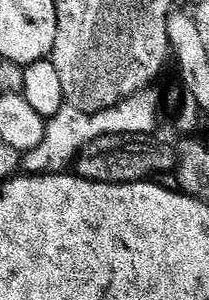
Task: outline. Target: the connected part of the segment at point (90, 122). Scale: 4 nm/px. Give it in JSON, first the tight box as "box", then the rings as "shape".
{"box":[22,89,160,175],"shape":[[[156,89],[139,91],[126,97],[105,111],[86,113],[70,106],[64,106],[53,119],[47,120],[42,141],[33,151],[23,152],[22,167],[29,175],[54,175],[71,168],[76,162],[76,154],[90,141],[107,135],[135,135],[148,137],[156,127],[160,115],[160,95]]]}

